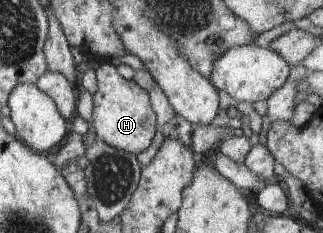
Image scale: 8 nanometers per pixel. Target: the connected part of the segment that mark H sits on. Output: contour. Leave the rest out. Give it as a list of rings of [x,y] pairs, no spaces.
[[[110,62],[102,63],[97,69],[98,91],[93,96],[92,123],[95,133],[108,145],[139,154],[152,145],[156,137],[156,111],[152,109],[150,92],[138,87],[136,81],[124,79],[120,71]]]

